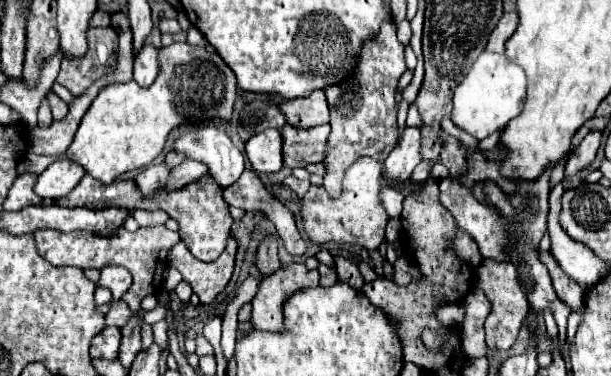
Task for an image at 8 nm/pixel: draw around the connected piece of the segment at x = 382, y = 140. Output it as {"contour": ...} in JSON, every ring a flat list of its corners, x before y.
{"contour":[[384,20,378,36,374,36,374,40,366,40,366,44,362,46,362,58,358,58,358,64,348,84,334,84,332,88,324,90,330,108,332,132,326,144,326,160,322,160,322,164,326,168,324,188,330,192,330,196,340,194,340,182,352,162,362,156,384,162,388,152,396,146,398,124,394,92,404,72,404,44,400,44,396,38,394,20]]}

